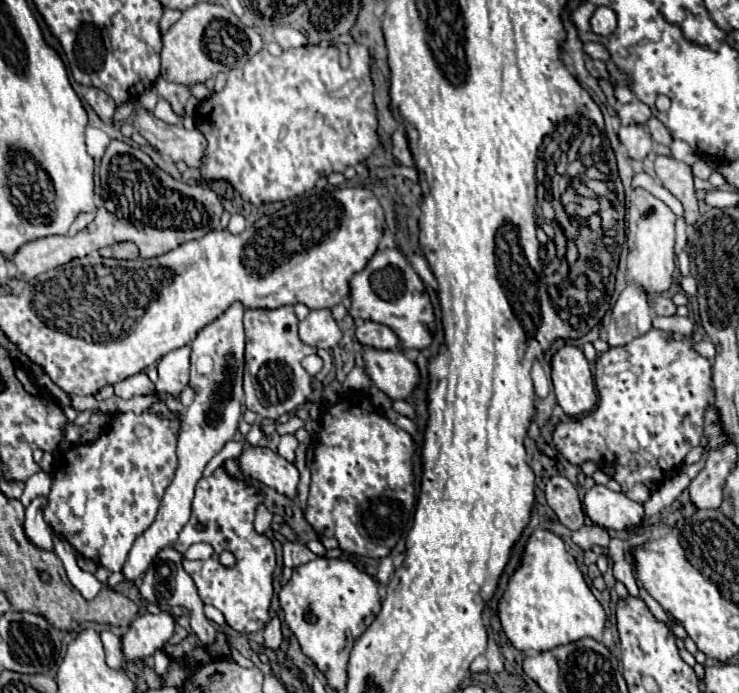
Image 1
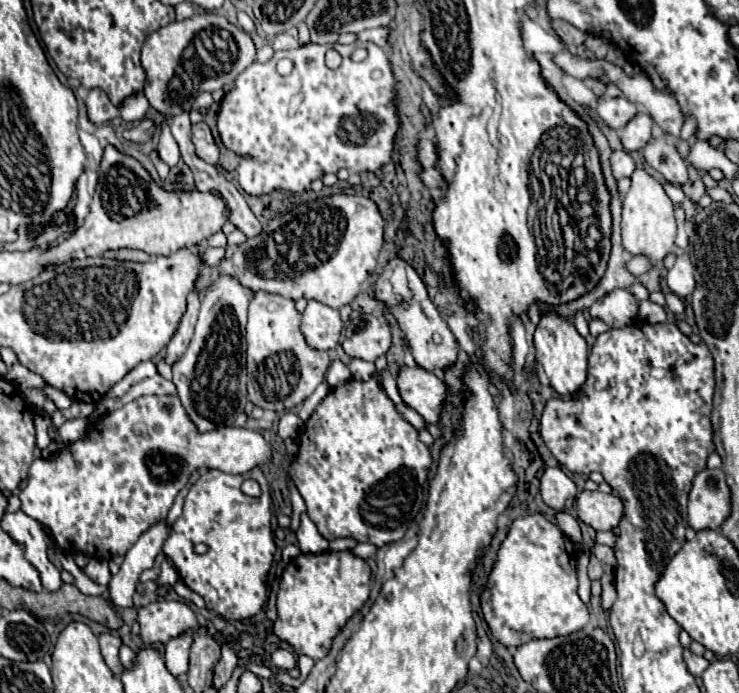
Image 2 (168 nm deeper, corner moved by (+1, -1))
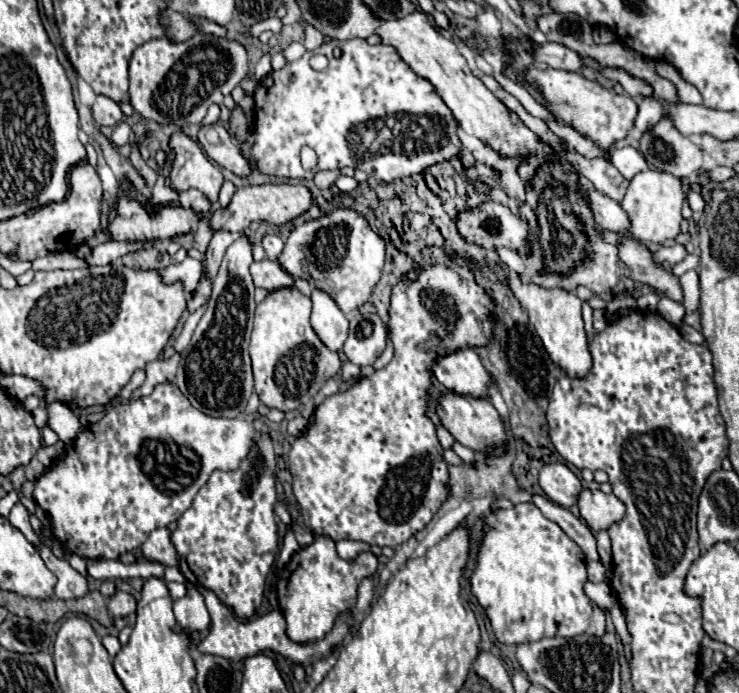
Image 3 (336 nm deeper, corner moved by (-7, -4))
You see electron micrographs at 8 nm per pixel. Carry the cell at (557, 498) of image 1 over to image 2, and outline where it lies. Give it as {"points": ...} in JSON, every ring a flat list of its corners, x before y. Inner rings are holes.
{"points":[[548,467,540,481,540,495,548,507,554,511,570,511,576,501,576,485,574,481,560,469]]}

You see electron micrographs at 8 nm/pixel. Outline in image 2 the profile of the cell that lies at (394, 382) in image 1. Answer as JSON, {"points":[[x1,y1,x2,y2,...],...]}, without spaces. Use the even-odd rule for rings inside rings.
{"points":[[414,365,402,367,396,377,402,401,418,411,428,423,438,423,440,407,446,395,446,385,430,371]]}

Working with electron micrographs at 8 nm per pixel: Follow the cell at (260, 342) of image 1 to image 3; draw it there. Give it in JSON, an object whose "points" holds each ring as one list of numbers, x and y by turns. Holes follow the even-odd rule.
{"points":[[294,286,280,288,270,292,264,302,256,306,254,316,254,330,250,338,250,358,252,358,252,370,254,370,254,390,258,392,260,400,268,408,278,408,282,412,294,412,300,406,306,406,314,398,314,390,318,392,326,380,334,378,340,372,340,358,338,352,328,350,322,340,316,336,316,332,310,326,310,310,312,302,308,296,304,296]]}

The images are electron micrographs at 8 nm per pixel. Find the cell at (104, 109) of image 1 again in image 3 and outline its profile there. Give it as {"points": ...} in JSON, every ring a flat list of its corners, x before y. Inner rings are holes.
{"points":[[96,96,96,102,92,106,92,116,100,126,116,126,122,120,122,110,108,96]]}

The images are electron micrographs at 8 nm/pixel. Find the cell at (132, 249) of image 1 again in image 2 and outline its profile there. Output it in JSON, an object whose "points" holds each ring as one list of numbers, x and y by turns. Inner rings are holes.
{"points":[[118,249,118,251,106,251,104,255,106,255,106,257,110,257,110,259,120,259,120,261,140,261,140,263,144,263,144,261,148,261,148,259,150,259,150,255,148,255,148,253,138,251,138,249]]}

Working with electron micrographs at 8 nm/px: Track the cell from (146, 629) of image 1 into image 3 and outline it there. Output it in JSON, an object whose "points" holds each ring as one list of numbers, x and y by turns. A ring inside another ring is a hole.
{"points":[[190,584,190,590,184,598,174,602,174,616,180,630,208,630,210,614,204,606,204,596,194,584]]}

